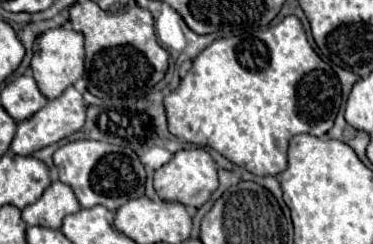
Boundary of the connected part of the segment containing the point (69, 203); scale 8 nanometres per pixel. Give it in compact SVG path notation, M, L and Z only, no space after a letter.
M53 182L43 196L23 208L23 220L29 226L45 226L45 228L61 228L63 218L67 214L79 212L81 204L77 202L73 190L63 182Z

